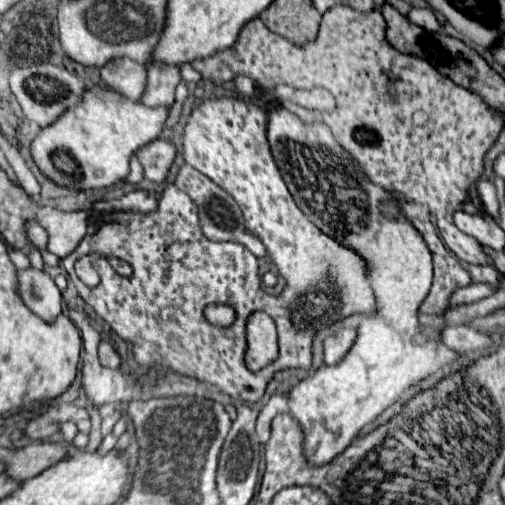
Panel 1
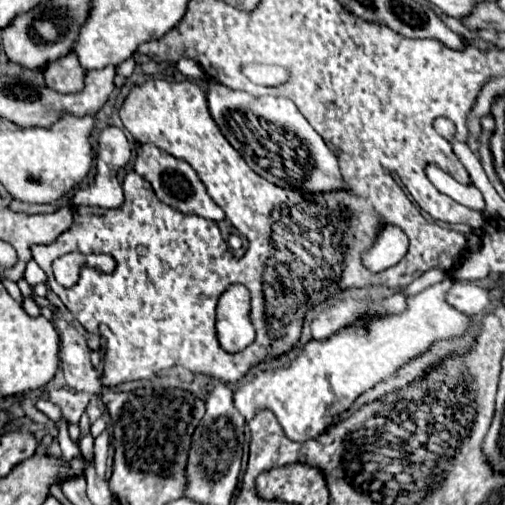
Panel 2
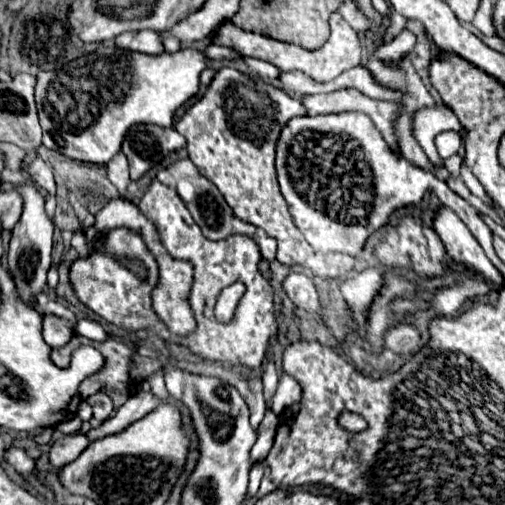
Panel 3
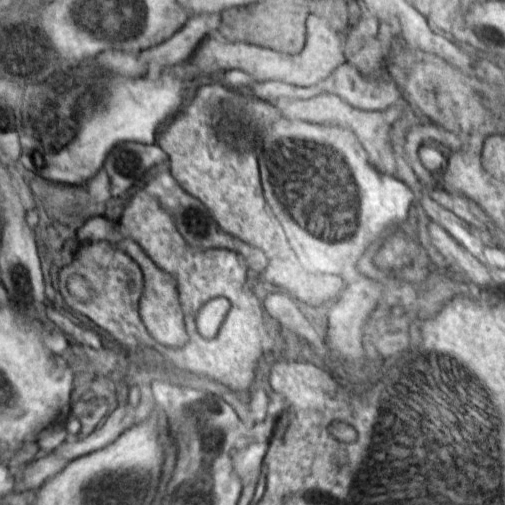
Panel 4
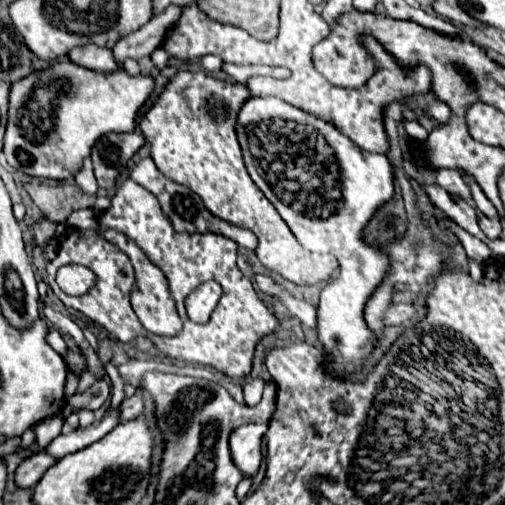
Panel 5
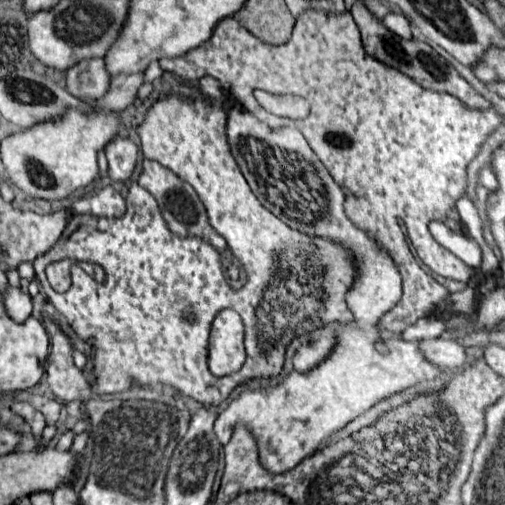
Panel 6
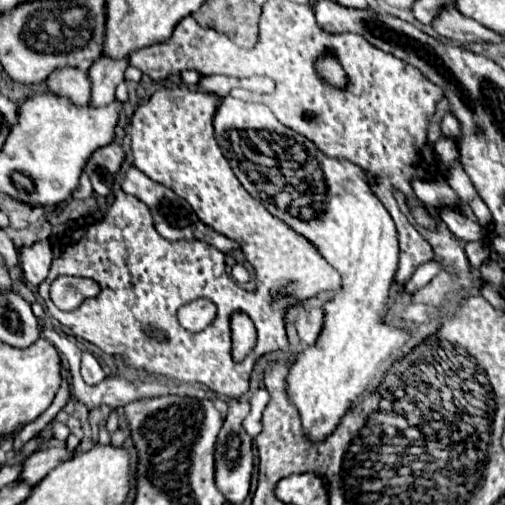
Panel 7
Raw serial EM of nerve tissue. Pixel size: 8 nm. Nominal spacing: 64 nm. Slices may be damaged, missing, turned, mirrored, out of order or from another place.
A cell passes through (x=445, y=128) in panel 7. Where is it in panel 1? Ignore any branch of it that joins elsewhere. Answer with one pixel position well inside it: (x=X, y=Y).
(x=503, y=166)

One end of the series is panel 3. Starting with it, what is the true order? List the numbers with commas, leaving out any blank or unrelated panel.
3, 4, 5, 7, 1, 6, 2

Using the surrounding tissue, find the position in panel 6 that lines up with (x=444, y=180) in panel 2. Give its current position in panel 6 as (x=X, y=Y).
(x=447, y=232)

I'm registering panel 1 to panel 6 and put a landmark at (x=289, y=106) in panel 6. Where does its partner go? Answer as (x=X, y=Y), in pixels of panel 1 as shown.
(x=319, y=102)

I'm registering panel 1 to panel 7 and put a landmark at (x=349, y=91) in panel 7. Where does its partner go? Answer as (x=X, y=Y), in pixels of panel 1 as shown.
(x=403, y=115)

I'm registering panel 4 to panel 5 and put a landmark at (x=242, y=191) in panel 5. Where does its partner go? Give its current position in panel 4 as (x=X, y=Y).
(x=257, y=208)

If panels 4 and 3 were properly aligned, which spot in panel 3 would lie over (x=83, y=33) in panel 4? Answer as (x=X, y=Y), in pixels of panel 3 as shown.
(x=100, y=20)

